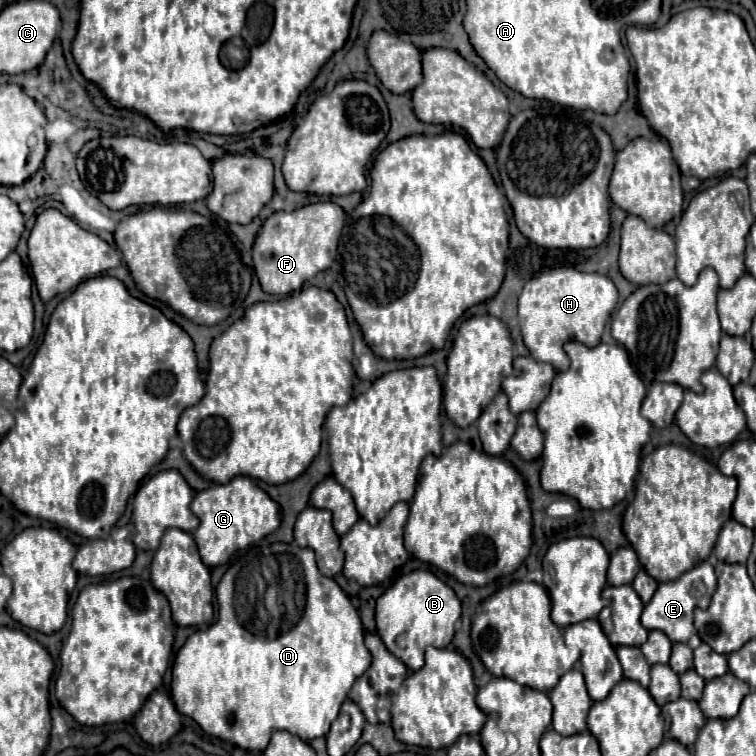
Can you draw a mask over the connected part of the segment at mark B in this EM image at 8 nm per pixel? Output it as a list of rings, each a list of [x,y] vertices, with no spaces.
[[[414,570],[394,582],[376,602],[376,628],[378,636],[386,644],[386,648],[400,658],[412,672],[420,670],[424,666],[424,650],[428,646],[434,648],[446,648],[454,638],[454,624],[460,618],[460,600],[456,598],[454,590],[446,586],[442,580],[438,580],[432,572],[426,570]]]

